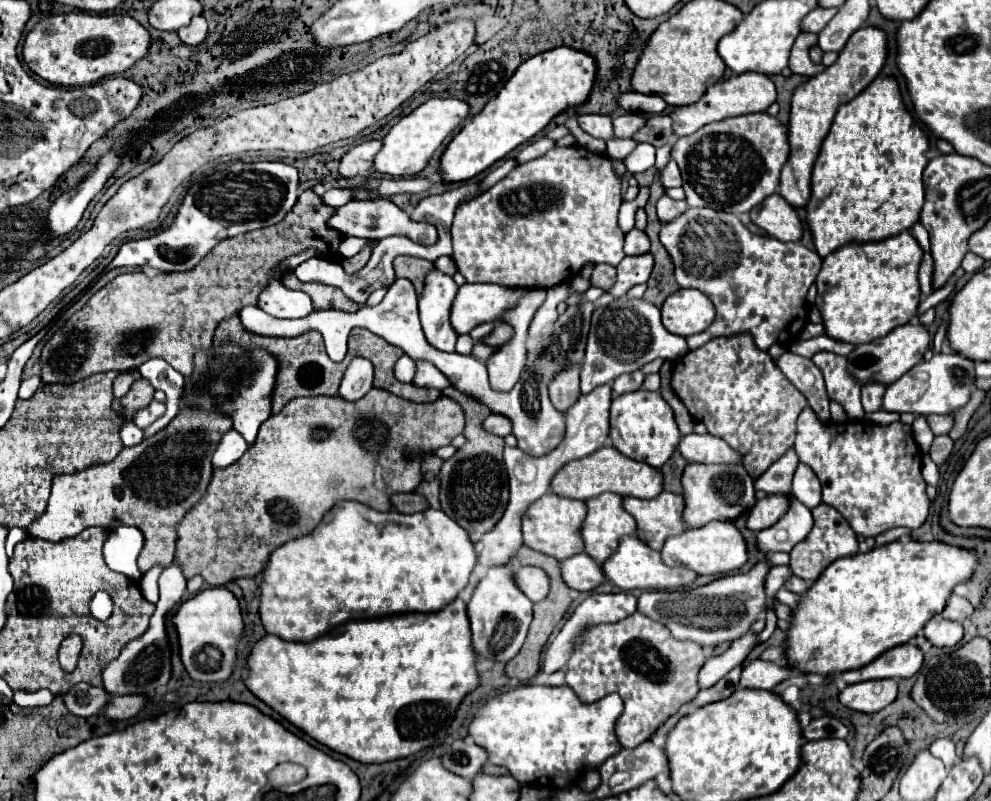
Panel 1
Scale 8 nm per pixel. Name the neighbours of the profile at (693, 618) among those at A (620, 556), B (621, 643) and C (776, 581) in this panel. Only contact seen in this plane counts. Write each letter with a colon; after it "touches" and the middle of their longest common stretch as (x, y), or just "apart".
A: touches (667, 590)
B: touches (670, 631)
C: touches (764, 583)

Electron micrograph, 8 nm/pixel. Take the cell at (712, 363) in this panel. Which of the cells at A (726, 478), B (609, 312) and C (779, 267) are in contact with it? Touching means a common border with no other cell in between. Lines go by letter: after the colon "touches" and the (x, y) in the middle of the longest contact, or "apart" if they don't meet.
A: touches (747, 472)
B: touches (682, 356)
C: touches (734, 334)

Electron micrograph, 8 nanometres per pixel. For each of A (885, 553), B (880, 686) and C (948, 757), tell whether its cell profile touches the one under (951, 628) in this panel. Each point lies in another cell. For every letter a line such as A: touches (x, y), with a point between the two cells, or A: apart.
A: touches (929, 620)
B: apart
C: apart

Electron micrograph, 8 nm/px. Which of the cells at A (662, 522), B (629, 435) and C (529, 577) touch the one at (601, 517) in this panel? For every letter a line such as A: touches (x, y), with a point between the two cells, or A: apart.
A: touches (630, 514)
B: apart
C: apart

